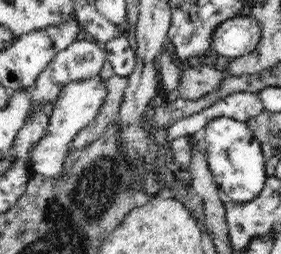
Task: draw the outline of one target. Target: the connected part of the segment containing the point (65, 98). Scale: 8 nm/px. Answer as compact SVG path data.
M97 74L90 80L68 83L57 98L47 121L44 137L29 151L27 164L35 174L45 177L59 177L63 171L63 161L69 153L69 142L76 133L79 133L86 125L93 121L99 107L103 105L103 99L107 90L103 86L103 80Z

